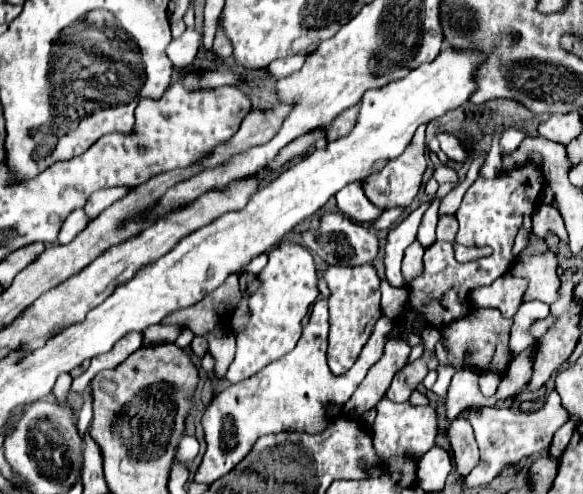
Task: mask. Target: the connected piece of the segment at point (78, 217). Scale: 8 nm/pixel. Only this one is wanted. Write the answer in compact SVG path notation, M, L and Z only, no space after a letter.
M80 208L80 210L74 210L74 214L68 216L66 222L64 222L64 228L60 230L58 242L60 242L60 244L70 244L70 240L74 240L74 236L76 236L80 230L84 230L86 224L88 224L88 218L86 218L84 210L82 210L82 208Z

